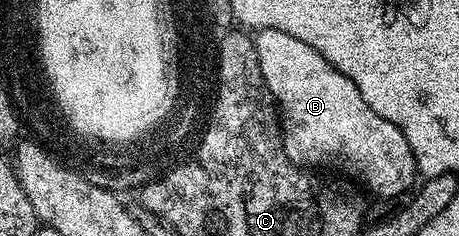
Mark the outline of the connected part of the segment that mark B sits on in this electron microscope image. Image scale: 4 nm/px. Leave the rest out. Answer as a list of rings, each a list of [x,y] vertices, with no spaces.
[[[279,27],[259,31],[253,40],[266,90],[280,112],[282,148],[291,163],[303,169],[335,167],[359,179],[374,197],[382,201],[394,201],[398,195],[415,186],[413,183],[418,175],[418,166],[408,145],[408,137],[404,137],[404,133],[400,133],[392,121],[384,121],[384,117],[380,117],[380,113],[376,113],[376,109],[372,109],[372,105],[360,97],[360,89],[356,89],[352,80],[341,75],[331,63],[324,61],[324,57],[320,57],[312,45],[304,45],[304,41],[284,33]]]

